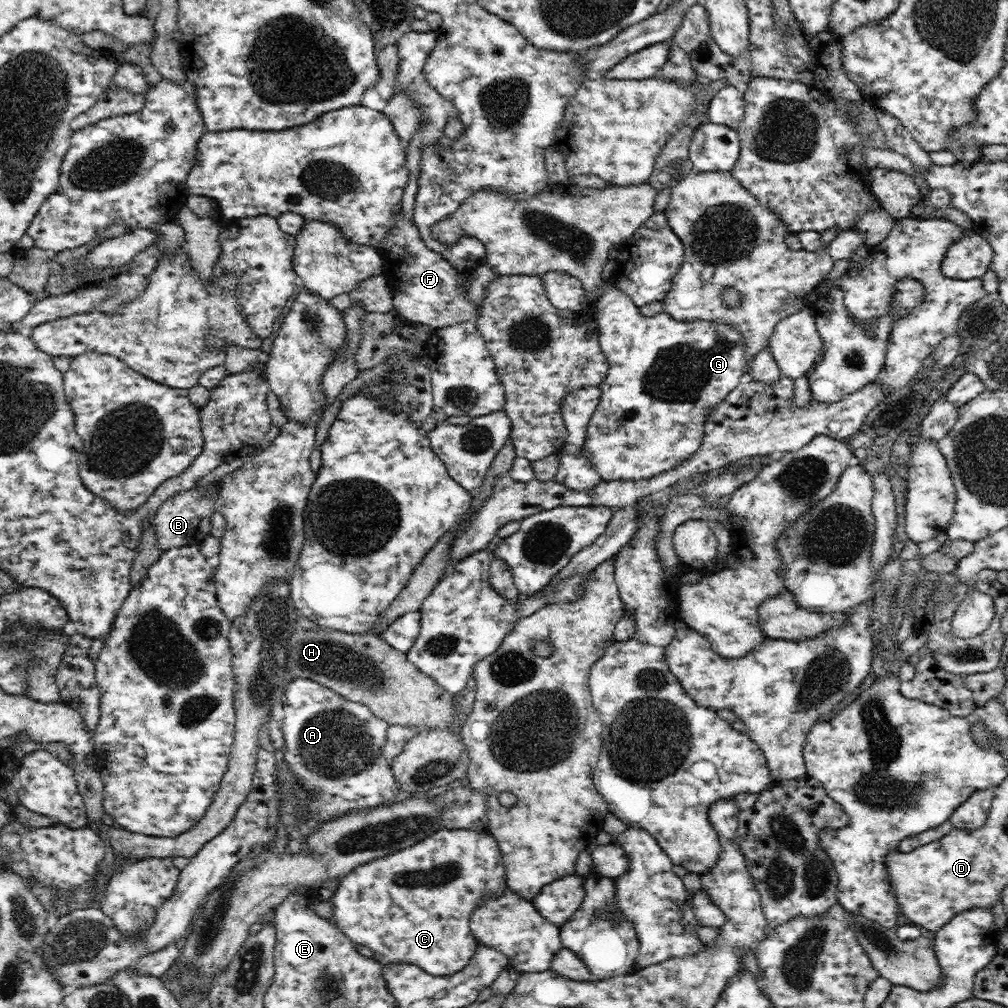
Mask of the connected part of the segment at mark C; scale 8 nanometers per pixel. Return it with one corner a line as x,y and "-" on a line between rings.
442,829
432,834
432,836
426,837
422,842
417,842
414,846
401,849
400,851
396,851
379,859
371,860
366,864
361,864
352,872
342,876
340,878
339,887
331,897
332,913
334,913
333,924
336,924
336,927
340,927
340,931
342,931
348,939
352,940
354,944
368,946
373,952
373,958
383,965
386,963
406,962
418,965
423,974
434,976
453,975
455,972
461,971
477,953
479,942
471,933
471,928
469,927
470,915
473,914
473,910
479,904
482,904
482,900
486,900
486,898
504,896
504,890
506,890
507,887
507,876
503,859
501,858
499,844
497,840
492,837
492,834
480,834
468,829

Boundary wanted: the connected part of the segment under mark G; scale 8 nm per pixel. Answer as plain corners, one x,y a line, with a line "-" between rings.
612,280
605,282
608,284
606,292
602,294
602,298
598,300
594,306
597,318
596,329
599,333
598,341
600,341
600,349
604,353
604,357
608,361
609,369
607,370
606,378
599,385
601,397
590,420
587,428
586,440
581,452
585,452
588,460
593,464
593,467
598,471
601,480
642,480
649,479
652,476
658,476
662,472
668,472
672,468
676,468
676,464
682,464
686,458
696,454
702,438
704,438
704,425
707,417
717,408
722,400
726,400
726,396
738,386
740,378
744,373
746,365
746,342
743,336
738,333
738,329
730,327
726,323
710,322
706,320
692,320
692,322
681,322
674,320
666,312
660,312
656,316
644,316
641,309
634,305
634,302
624,292
621,292

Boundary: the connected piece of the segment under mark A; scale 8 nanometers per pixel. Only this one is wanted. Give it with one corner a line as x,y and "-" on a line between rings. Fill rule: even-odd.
296,678
289,681
285,690
283,711
281,731
285,739
284,760
292,767
301,784
295,793
297,795
310,791
313,794
312,799
306,799
303,807
295,808
299,821
332,820
338,814
349,810
355,811
368,806
378,807
395,800
400,791
398,781
392,773
392,763
386,761
386,757
381,754
389,724
372,714
365,704
348,700
313,680

